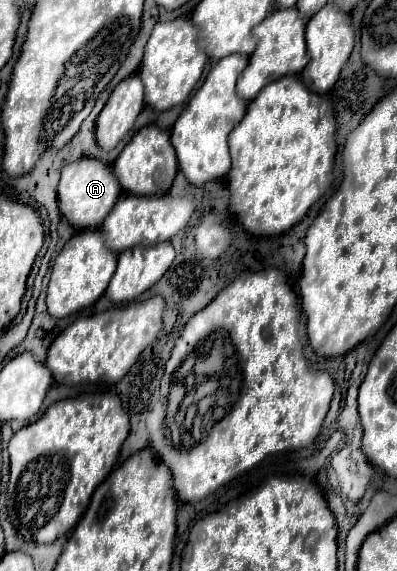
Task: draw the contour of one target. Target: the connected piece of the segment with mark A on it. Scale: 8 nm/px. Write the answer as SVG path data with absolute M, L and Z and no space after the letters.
M83 157L67 165L67 169L63 169L59 191L57 191L59 211L75 229L97 229L107 217L107 213L113 209L119 193L121 193L121 187L111 165L99 159Z

